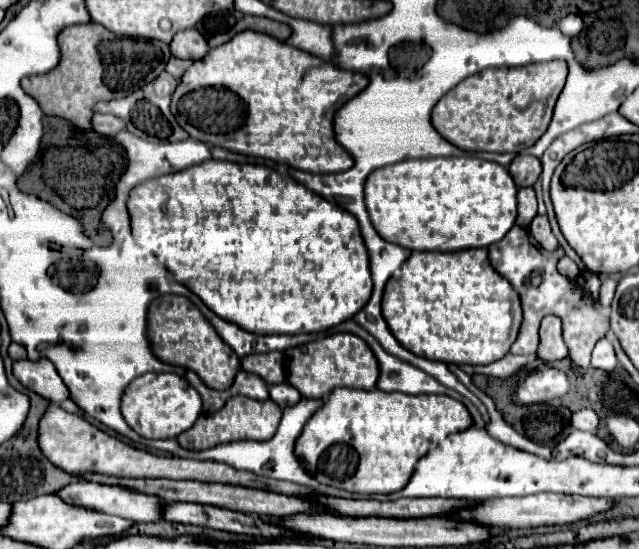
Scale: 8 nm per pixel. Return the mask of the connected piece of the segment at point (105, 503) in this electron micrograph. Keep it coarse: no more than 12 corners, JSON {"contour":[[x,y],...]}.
{"contour":[[79,480],[57,496],[131,522],[161,520],[163,500]]}

